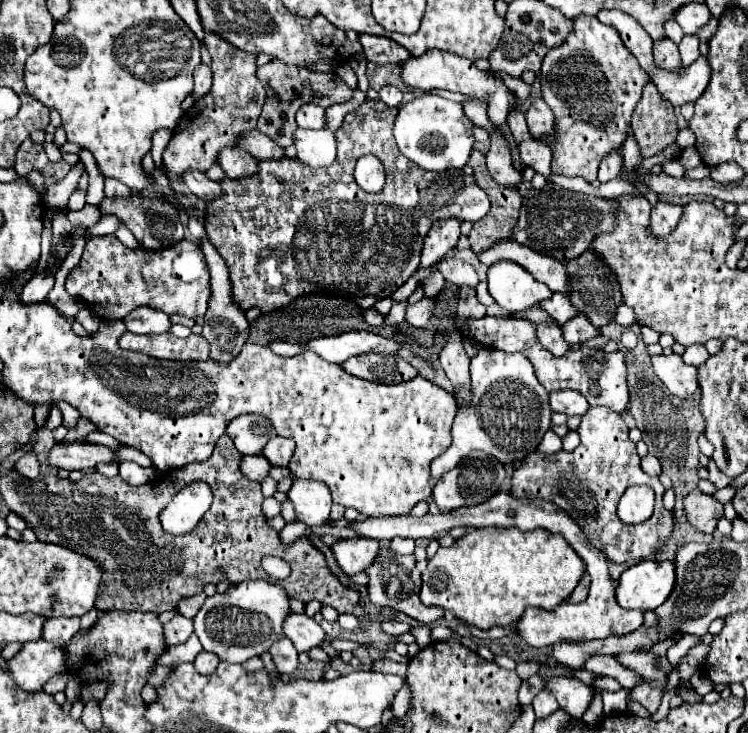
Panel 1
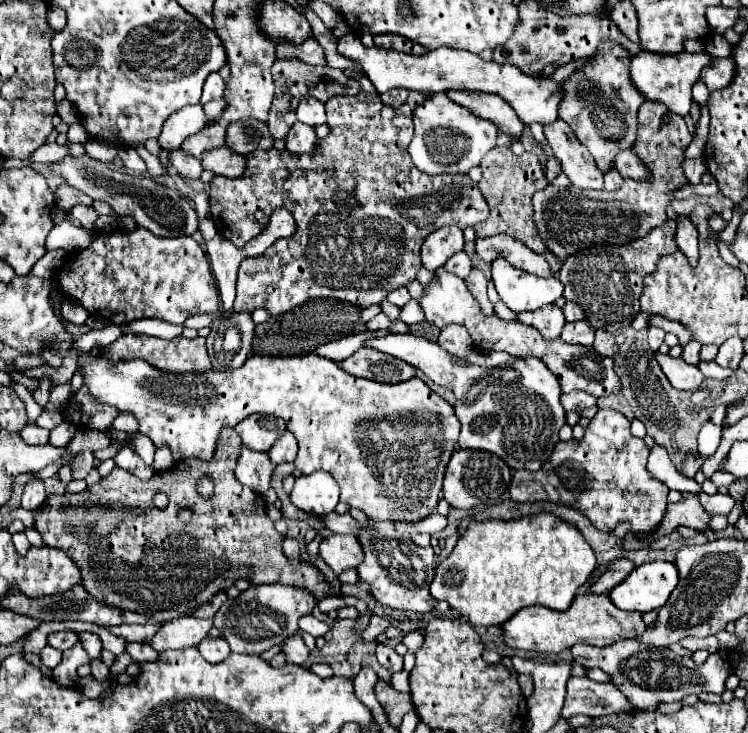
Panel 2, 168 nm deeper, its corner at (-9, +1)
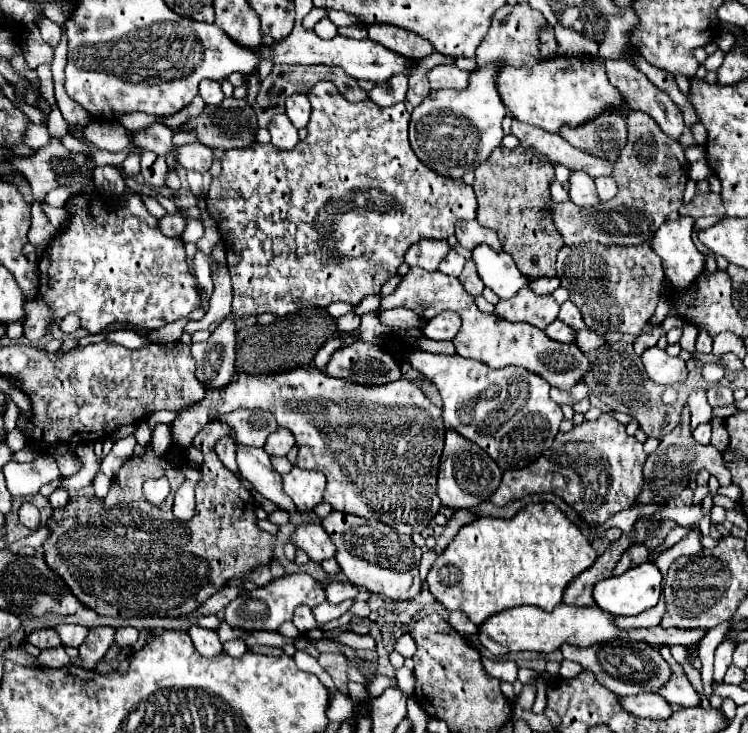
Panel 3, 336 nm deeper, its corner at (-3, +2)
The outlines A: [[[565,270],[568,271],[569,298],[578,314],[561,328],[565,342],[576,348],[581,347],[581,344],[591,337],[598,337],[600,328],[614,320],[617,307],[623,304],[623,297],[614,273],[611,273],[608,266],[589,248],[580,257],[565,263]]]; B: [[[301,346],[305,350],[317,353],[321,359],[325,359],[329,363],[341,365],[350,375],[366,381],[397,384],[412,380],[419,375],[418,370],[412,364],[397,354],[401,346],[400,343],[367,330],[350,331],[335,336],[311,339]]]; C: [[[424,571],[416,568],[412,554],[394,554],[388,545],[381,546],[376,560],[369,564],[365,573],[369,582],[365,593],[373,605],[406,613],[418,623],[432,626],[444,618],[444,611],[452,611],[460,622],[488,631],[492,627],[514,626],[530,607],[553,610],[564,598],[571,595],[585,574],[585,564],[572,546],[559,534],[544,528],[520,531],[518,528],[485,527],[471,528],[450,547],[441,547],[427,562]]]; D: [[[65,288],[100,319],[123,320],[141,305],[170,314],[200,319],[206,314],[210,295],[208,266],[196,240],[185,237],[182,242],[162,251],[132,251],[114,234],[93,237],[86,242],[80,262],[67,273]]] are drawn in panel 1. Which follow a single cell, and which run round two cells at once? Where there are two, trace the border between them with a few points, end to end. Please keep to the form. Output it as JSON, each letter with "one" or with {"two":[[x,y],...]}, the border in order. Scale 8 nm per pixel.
{"A":{"two":[[578,314],[582,313],[599,328]]},"B":{"two":[[396,354],[363,352],[351,356],[342,365]]},"C":{"two":[[422,571],[420,573],[418,597],[425,604],[440,606],[443,609]]},"D":"one"}

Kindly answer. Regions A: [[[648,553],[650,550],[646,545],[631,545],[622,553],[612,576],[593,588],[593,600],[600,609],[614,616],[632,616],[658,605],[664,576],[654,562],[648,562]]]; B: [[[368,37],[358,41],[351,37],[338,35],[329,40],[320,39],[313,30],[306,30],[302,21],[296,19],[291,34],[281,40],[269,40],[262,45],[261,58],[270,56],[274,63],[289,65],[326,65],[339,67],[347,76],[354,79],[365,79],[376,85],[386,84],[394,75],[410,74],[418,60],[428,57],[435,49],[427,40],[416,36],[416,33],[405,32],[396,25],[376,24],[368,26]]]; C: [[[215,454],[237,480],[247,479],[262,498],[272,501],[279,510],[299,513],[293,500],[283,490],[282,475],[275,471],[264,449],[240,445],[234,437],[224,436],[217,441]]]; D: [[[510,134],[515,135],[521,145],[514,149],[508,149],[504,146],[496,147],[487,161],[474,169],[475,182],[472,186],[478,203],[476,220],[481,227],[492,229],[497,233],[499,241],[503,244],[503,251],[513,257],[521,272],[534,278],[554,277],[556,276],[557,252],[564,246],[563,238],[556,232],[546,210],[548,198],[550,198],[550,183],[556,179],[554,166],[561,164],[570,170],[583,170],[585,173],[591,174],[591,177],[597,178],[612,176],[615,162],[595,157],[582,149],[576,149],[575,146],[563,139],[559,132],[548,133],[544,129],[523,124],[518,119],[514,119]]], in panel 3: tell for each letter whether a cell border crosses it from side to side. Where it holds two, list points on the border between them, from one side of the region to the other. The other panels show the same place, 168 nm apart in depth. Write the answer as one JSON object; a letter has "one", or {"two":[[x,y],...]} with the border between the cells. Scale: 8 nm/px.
{"A":{"two":[[647,562],[632,566],[621,574],[612,576]]},"B":{"two":[[367,38],[392,50],[416,61]]},"C":{"two":[[238,444],[236,446],[235,460],[243,476]]},"D":{"two":[[521,145],[531,147],[555,164]]}}

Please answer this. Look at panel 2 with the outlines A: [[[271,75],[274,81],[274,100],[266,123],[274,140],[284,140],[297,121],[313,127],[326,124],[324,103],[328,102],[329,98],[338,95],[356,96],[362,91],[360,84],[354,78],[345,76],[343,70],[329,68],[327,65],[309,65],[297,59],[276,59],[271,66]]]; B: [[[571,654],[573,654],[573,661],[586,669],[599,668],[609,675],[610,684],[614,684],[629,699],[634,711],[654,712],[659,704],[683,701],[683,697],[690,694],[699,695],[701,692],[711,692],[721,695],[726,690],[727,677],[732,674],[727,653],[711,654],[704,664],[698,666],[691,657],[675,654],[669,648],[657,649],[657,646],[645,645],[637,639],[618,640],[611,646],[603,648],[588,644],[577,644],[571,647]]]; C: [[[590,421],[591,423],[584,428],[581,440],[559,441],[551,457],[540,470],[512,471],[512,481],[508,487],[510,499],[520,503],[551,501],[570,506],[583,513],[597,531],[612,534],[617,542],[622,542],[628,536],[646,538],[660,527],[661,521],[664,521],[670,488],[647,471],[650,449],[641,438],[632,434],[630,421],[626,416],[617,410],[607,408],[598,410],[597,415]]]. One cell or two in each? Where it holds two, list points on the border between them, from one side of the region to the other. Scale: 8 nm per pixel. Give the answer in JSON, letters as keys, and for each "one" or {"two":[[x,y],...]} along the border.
{"A":{"two":[[323,103],[312,96],[304,97],[296,105],[295,117],[297,120]]},"B":"one","C":"one"}

